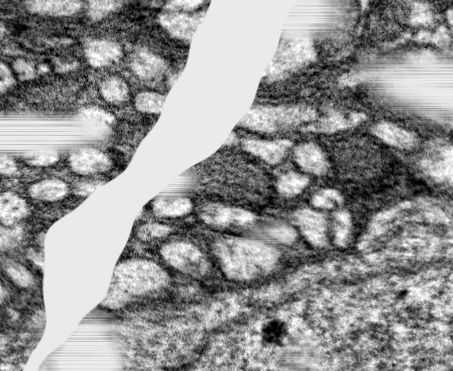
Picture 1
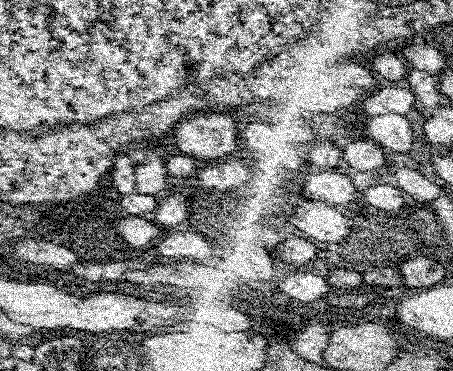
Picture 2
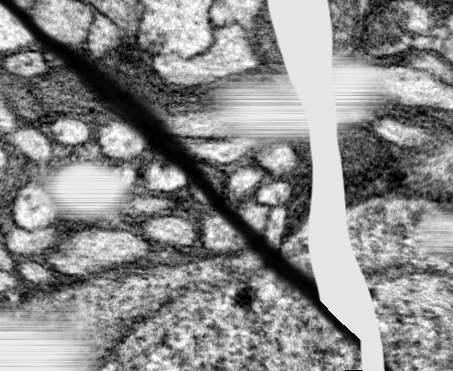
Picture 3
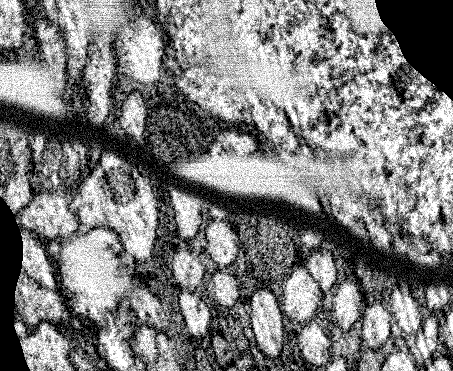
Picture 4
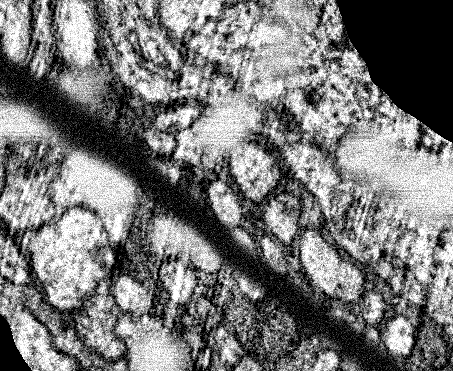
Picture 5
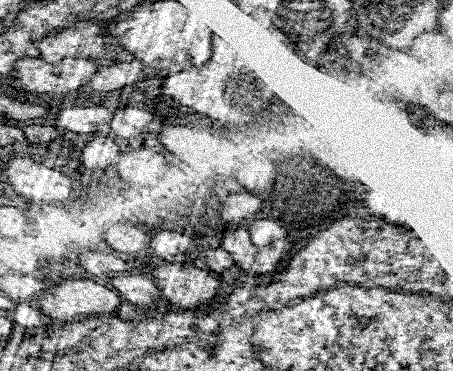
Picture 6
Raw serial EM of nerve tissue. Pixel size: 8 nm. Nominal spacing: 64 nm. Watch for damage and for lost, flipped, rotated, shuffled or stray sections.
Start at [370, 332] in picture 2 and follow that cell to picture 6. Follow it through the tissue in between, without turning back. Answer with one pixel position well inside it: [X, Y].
[68, 76]

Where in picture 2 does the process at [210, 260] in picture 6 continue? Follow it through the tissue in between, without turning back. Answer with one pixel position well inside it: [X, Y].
[183, 165]

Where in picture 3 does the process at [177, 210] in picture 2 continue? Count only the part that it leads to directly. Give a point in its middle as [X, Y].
[245, 181]

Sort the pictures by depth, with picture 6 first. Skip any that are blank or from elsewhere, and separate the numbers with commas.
6, 4, 5, 1, 3, 2

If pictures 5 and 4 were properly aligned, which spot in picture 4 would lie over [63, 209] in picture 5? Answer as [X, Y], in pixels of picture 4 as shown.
[90, 224]

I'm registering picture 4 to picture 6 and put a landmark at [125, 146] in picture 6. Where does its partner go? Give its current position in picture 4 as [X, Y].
[209, 268]

